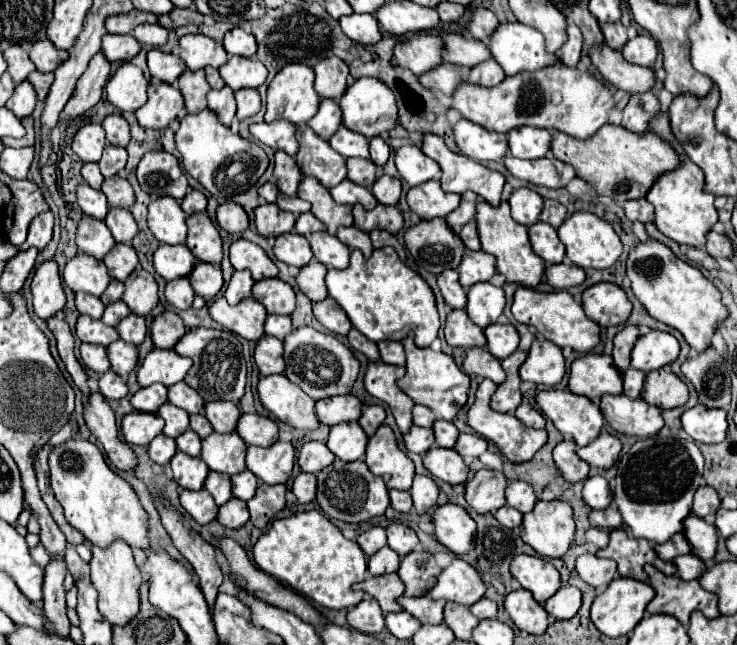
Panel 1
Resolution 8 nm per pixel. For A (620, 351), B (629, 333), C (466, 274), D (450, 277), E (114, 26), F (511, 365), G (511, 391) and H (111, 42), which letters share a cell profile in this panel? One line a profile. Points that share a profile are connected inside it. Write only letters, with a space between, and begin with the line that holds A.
A B
C
D
E
F G
H

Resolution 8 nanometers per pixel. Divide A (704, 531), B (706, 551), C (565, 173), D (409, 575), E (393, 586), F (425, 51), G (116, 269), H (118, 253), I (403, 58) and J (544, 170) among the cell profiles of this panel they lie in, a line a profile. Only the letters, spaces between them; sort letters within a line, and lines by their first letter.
A B
C J
D
E
F I
G H

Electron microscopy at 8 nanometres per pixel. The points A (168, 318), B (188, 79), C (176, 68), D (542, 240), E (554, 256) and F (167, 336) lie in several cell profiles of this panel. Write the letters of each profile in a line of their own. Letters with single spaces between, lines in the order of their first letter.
A F
B
C
D E

